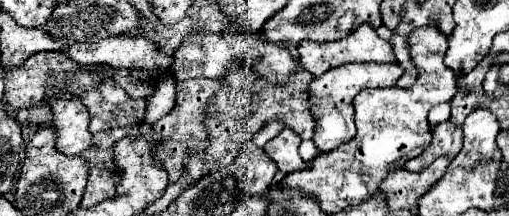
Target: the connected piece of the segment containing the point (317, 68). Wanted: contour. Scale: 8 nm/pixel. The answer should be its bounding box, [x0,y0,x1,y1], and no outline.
[297,24,397,76]

